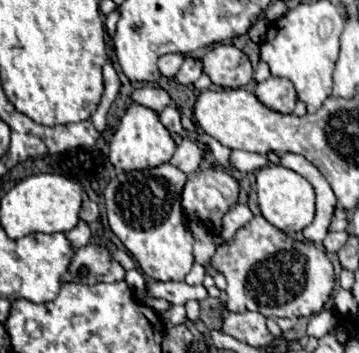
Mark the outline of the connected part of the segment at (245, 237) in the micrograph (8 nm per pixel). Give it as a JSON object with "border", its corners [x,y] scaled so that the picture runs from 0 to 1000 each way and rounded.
{"border":[[[727,606],[655,663],[649,691],[616,691],[604,703],[588,754],[632,788],[627,827],[638,839],[632,873],[643,884],[705,878],[766,901],[866,895],[900,878],[933,810],[928,748],[900,708],[816,680],[777,646],[755,640]]]}

